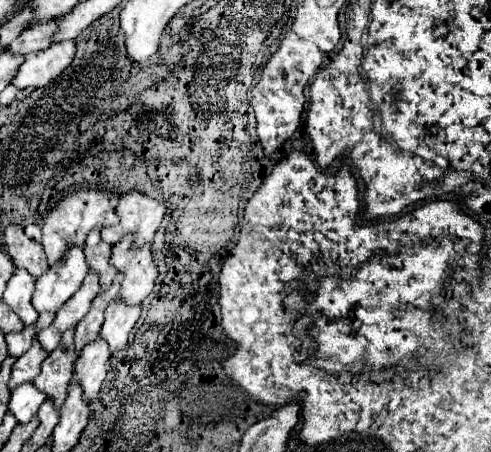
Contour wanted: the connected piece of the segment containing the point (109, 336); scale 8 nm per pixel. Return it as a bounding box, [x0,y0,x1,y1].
[101,300,141,352]

